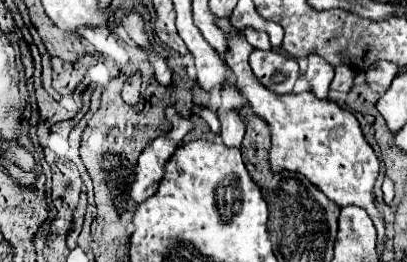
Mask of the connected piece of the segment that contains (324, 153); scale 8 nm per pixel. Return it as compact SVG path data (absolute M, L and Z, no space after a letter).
M225 18L217 19L217 24L225 31L233 33L229 39L229 55L227 55L233 73L231 79L237 79L237 87L241 87L247 105L255 111L255 115L265 119L271 129L271 151L269 151L271 171L301 173L335 203L365 207L365 211L371 215L379 242L385 243L385 221L377 211L373 199L373 185L379 175L379 159L375 157L369 143L363 139L355 115L343 109L337 101L319 99L313 93L279 95L269 91L267 87L257 83L257 77L251 71L249 55L253 47L247 43L245 35L233 31L233 27Z

